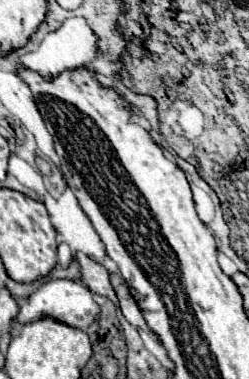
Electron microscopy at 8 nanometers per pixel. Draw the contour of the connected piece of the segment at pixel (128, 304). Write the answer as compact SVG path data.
M111 275L111 283L113 283L113 287L115 287L115 293L117 293L119 305L121 305L121 311L123 311L123 315L125 315L125 319L127 319L131 325L135 325L137 329L141 329L141 331L153 335L153 339L157 339L157 335L147 327L147 323L145 323L145 319L143 319L143 313L141 313L137 301L133 299L133 295L131 295L125 281L121 279L121 277L117 277L117 275Z

